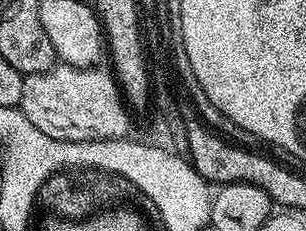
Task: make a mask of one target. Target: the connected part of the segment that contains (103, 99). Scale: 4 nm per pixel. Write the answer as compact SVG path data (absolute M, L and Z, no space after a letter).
M59 63L40 74L24 76L24 98L20 105L22 112L48 138L64 142L88 142L89 140L120 140L127 135L130 128L130 116L118 81L109 71L101 72L101 67L74 68L71 64Z

